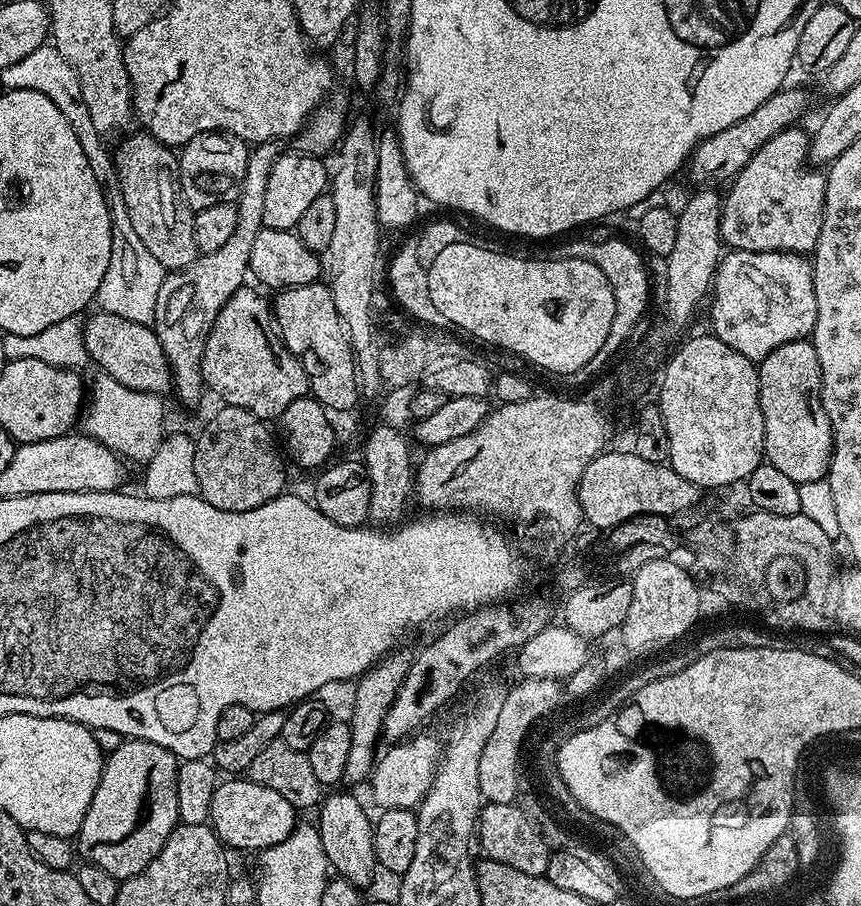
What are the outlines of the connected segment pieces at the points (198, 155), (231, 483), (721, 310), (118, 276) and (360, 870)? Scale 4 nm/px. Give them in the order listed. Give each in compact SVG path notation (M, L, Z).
M204 132L179 149L180 193L193 213L206 206L236 203L245 181L249 149L247 140L229 132Z
M220 406L209 418L200 436L195 437L194 467L200 487L198 495L210 502L210 506L227 512L245 512L278 498L285 491L286 460L273 429L271 432L268 428L271 427L265 421L238 406Z
M729 251L716 267L711 300L711 335L754 362L764 360L786 342L811 337L816 325L812 266L798 252Z
M109 183L104 189L104 197L110 210L112 223L112 242L110 244L110 266L106 268L106 278L98 286L95 303L99 311L118 314L118 318L130 318L130 322L155 325L158 290L162 290L166 270L154 254L146 247L142 238L138 238L134 226L130 223L130 214L126 210L124 196L119 183Z
M336 792L333 796L325 795L319 805L320 820L318 827L322 838L322 850L326 854L331 871L341 880L349 880L361 890L375 878L378 873L376 851L372 841L373 817L368 817L366 809L360 805L356 796L348 792Z

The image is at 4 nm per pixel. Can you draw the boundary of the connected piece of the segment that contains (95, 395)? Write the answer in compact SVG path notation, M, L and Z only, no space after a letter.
M100 374L90 384L90 399L82 412L82 428L87 435L102 442L109 450L125 461L147 462L165 438L164 404L155 392L130 390L114 378Z

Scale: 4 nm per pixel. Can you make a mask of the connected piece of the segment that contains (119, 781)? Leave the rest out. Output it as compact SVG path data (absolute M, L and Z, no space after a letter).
M125 739L119 750L107 753L98 790L78 833L79 859L102 866L121 882L146 870L180 823L177 767L178 758L170 750L145 740Z

